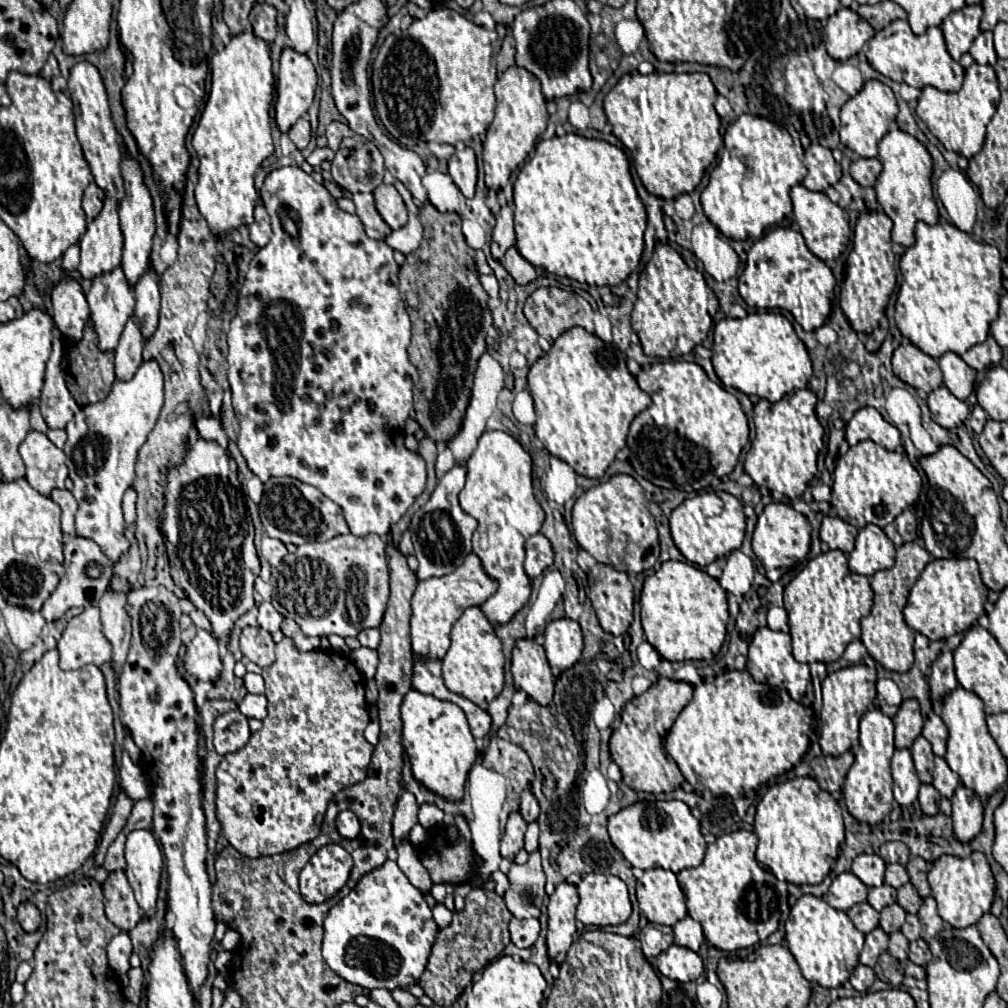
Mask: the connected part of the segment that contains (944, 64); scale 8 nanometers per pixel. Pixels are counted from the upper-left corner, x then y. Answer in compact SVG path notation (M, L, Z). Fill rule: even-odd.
M896 19L896 23L890 23L888 27L880 29L866 45L864 55L868 57L868 63L880 71L882 75L890 77L898 83L908 83L912 87L926 87L932 85L940 91L958 91L964 81L964 69L958 61L954 61L944 43L944 35L940 27L930 27L924 35L914 35L910 25L904 19Z

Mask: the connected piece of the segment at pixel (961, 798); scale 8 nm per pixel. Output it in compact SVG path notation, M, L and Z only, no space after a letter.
M964 785L952 795L952 821L956 837L964 843L974 839L982 829L982 801Z

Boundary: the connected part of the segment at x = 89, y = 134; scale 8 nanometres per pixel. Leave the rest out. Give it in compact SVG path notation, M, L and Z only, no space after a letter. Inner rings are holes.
M88 61L76 63L70 69L70 75L66 79L66 93L70 93L70 99L74 103L76 135L78 135L78 141L82 143L84 157L92 169L96 185L100 189L104 189L106 193L110 193L116 199L116 203L120 203L124 197L124 181L122 181L122 173L120 173L122 153L120 153L118 133L116 133L112 115L110 115L110 107L108 107L108 95L106 95L106 89L104 89L98 69Z

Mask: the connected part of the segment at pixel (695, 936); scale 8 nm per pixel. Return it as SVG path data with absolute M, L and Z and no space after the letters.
M692 917L680 919L672 929L674 929L674 943L676 943L676 945L688 947L688 949L692 949L692 951L698 951L698 947L700 947L702 941L704 941L702 927L700 927L700 923L696 923Z

